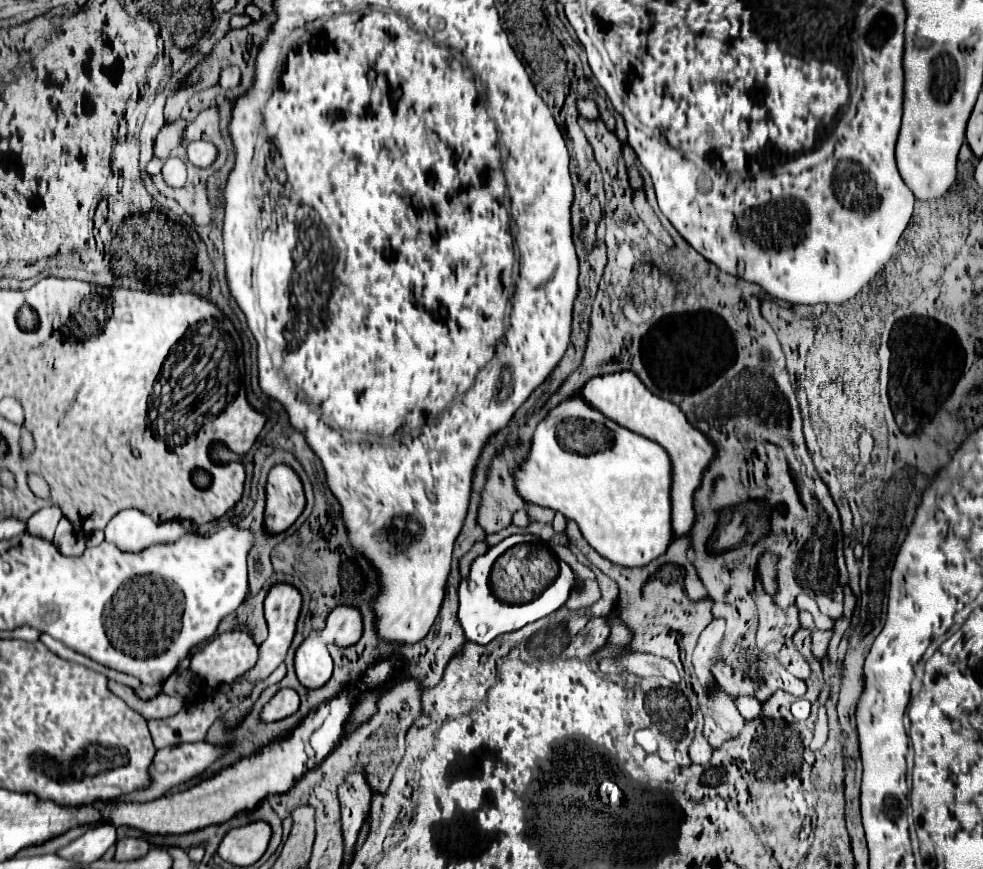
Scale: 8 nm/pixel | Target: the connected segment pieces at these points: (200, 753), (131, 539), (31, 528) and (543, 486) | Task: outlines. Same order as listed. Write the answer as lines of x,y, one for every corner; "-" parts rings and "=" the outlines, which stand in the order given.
204,741
200,743
180,743
180,745
174,745
174,747
166,747
166,749
160,749
152,761
152,767
150,767
150,775
152,775
152,785
150,789
144,789
144,791
138,791
138,793
130,793
130,795
124,795
124,797
118,797
114,801
138,801
138,803
144,803
144,801
154,801
158,797
162,797
170,787
174,785
180,785
196,775
200,775
204,769
208,769
216,759
218,759
220,751
=
140,511
116,513
104,529
105,541
116,543
122,551
138,553
156,543
170,543
182,537
186,531
176,523
154,523
=
57,506
41,509
28,519
28,529
26,531
30,535
42,537
42,539
52,539
60,517
63,517
62,509
=
580,397
562,401
540,421
530,451
512,477
526,503
560,511
576,521
584,539
612,563
644,567
672,541
668,453
650,439
616,425

